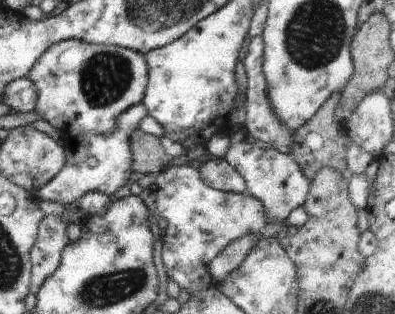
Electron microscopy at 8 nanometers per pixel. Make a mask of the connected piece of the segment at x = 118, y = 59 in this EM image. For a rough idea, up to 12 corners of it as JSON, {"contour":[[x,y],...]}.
{"contour":[[72,38],[27,78],[72,139],[144,99],[139,51]]}

